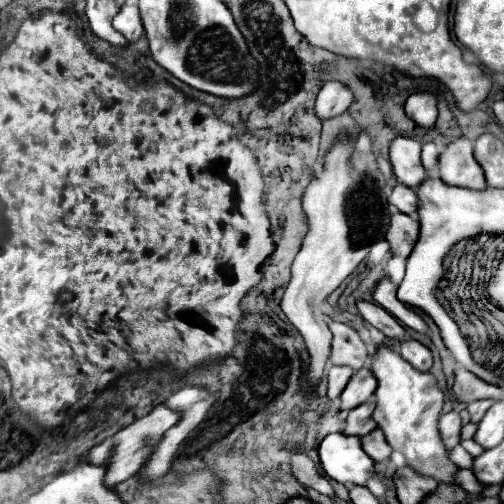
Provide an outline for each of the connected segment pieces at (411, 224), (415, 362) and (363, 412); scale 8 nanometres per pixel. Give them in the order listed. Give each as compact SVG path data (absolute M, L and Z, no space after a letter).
M397 212L391 216L391 224L385 238L389 240L393 254L407 258L419 238L419 222L415 222L403 212Z
M411 338L401 340L399 352L401 352L401 356L403 356L413 368L417 368L417 370L421 370L421 372L427 372L427 370L431 368L431 364L433 364L433 356L431 356L429 348L425 348L425 346L423 346L421 342L417 342L417 340L411 340Z
M369 400L369 402L365 402L365 404L357 406L357 408L353 408L353 410L349 412L349 416L347 416L345 434L351 434L351 436L365 436L365 434L371 432L373 428L377 428L375 420L371 418L373 408L375 408L373 400Z

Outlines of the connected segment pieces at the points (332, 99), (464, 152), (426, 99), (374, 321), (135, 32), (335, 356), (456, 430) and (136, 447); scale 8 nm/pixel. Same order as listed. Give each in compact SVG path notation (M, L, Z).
M327 80L317 94L315 112L321 120L327 120L343 114L351 106L351 102L353 102L353 92L345 82Z
M459 138L439 156L439 178L449 186L485 190L485 174L473 156L473 142Z
M413 92L407 98L405 112L419 126L433 126L437 120L437 96L431 92Z
M359 300L359 302L357 302L357 308L359 308L361 316L363 316L371 326L375 326L377 330L381 330L385 336L391 336L391 338L395 338L397 342L403 338L403 334L405 334L403 326L401 326L385 308L381 308L381 306L373 304L373 302L365 302L365 300Z
M125 4L121 8L121 12L113 18L113 28L117 32L121 32L129 42L135 42L135 40L145 36L145 28L143 28L143 22L141 22L139 8L129 6L129 4Z
M329 320L329 330L333 332L329 362L335 366L349 366L353 370L363 368L369 350L357 330L353 330L349 324L333 320Z
M451 410L449 414L443 414L441 420L439 420L439 432L441 432L441 438L443 438L443 444L447 450L455 448L461 440L461 416L459 412Z
M159 404L159 406L155 406L147 416L135 420L133 424L129 424L127 428L123 428L121 432L117 432L113 440L105 440L105 442L97 444L93 450L89 450L87 460L93 462L93 464L105 464L105 462L107 462L105 484L107 484L109 488L113 488L113 486L117 486L119 482L127 480L129 476L135 476L135 474L145 466L145 462L149 460L149 456L151 456L155 444L159 444L159 440L165 436L165 432L167 432L169 428L173 428L175 424L179 424L179 420L181 420L181 412L177 412L177 410L173 410L173 408L165 406L165 404Z

